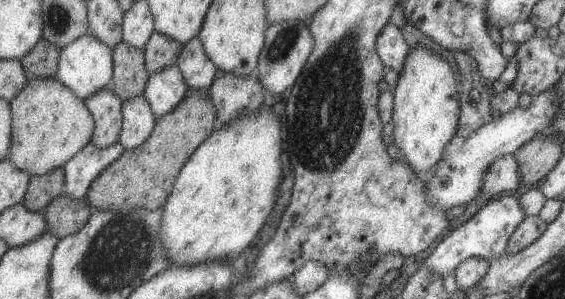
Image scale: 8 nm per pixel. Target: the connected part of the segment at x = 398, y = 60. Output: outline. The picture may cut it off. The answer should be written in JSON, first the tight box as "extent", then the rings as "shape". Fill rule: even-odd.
{"extent":[375,22,410,74],"shape":[[[391,22],[387,23],[377,35],[375,46],[384,66],[389,65],[399,74],[403,70],[404,60],[410,49],[401,35],[401,29]]]}

